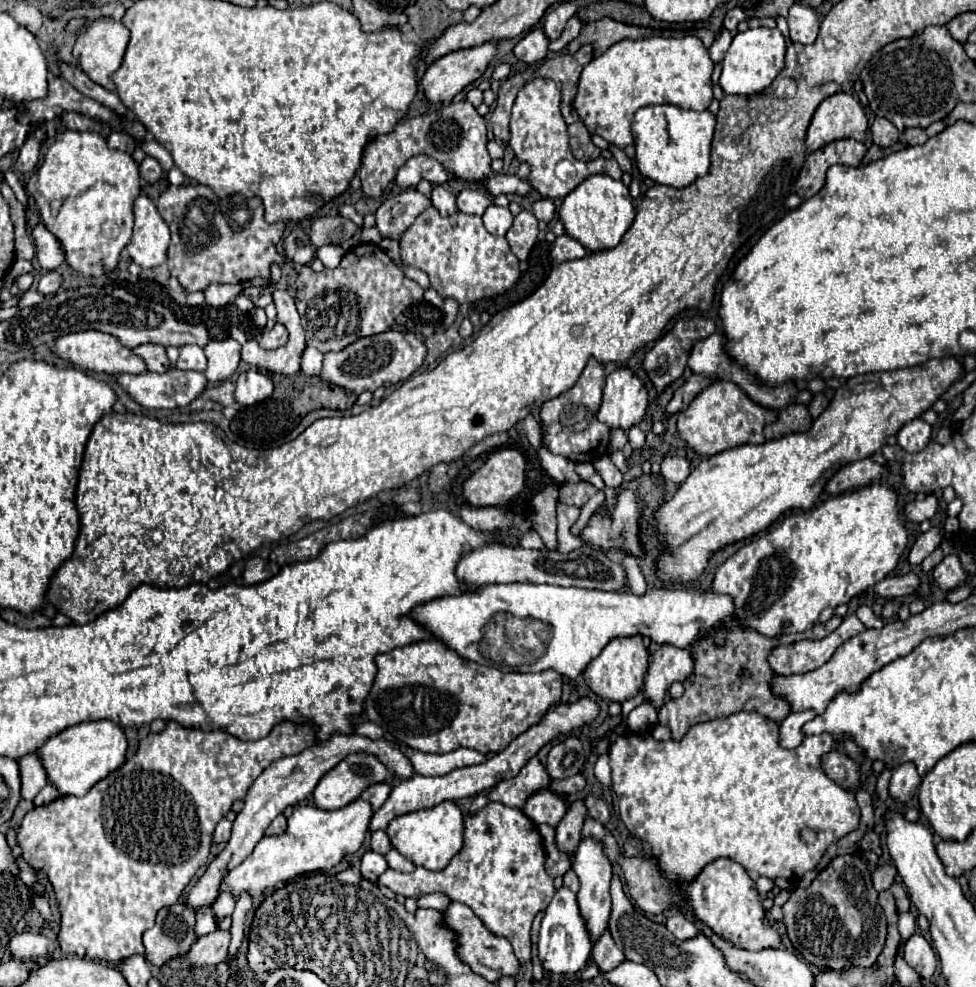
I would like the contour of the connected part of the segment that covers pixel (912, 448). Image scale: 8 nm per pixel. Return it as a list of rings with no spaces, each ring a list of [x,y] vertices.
[[[914,419],[910,423],[906,423],[900,431],[898,431],[898,445],[902,449],[906,449],[908,453],[918,453],[922,451],[928,443],[930,443],[930,425],[922,419]]]

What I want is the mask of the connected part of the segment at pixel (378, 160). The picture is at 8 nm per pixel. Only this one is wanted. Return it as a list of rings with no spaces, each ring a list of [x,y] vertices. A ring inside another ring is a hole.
[[[460,101],[460,103],[450,103],[440,111],[432,111],[414,119],[402,119],[396,123],[396,127],[390,133],[372,137],[364,147],[362,165],[358,169],[362,191],[368,197],[380,197],[388,187],[388,183],[396,177],[398,169],[418,153],[434,157],[452,177],[458,177],[462,181],[478,183],[492,173],[490,167],[492,159],[486,151],[484,117],[480,117],[468,101]]]

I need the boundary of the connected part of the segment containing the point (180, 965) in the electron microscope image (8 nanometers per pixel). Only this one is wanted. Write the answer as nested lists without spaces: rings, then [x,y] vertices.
[[[216,929],[210,935],[198,937],[188,953],[182,953],[166,963],[166,967],[174,971],[186,971],[190,967],[212,967],[218,965],[226,959],[228,955],[228,943],[230,943],[230,933]]]

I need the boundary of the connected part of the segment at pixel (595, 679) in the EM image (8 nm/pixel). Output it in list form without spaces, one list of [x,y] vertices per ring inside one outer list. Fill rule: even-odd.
[[[632,635],[632,637],[618,637],[612,639],[602,653],[586,667],[584,671],[584,679],[586,685],[602,699],[608,701],[626,701],[630,697],[634,697],[638,693],[638,689],[644,685],[644,677],[646,677],[646,669],[648,669],[648,649],[644,647],[642,635]]]

